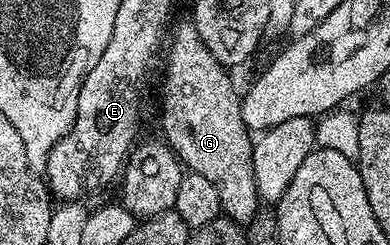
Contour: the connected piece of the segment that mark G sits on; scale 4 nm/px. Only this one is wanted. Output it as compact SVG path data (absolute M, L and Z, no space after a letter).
M195 20L171 26L168 66L164 69L163 140L180 159L185 170L214 183L223 216L245 227L256 217L262 202L255 185L252 149L254 137L242 119L242 97L227 68L202 43Z

